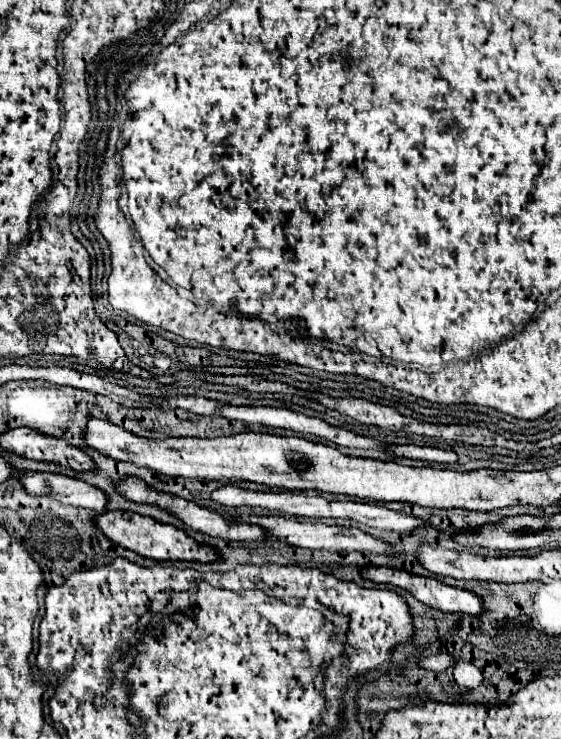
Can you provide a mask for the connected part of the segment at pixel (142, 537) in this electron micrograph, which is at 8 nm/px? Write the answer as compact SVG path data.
M104 511L102 515L98 515L94 519L96 527L116 545L126 547L142 557L150 557L156 561L214 561L216 553L206 547L206 545L198 545L194 539L190 539L182 529L176 529L174 525L160 525L158 521L150 519L150 517L142 517L138 513L132 511Z

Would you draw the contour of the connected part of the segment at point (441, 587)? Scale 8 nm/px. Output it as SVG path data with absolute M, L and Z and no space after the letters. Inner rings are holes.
M368 567L362 569L364 579L372 579L374 583L386 583L394 587L406 589L410 595L414 595L418 601L422 601L428 607L434 607L444 613L468 613L472 617L478 617L484 613L484 599L478 597L472 591L456 589L450 585L444 585L442 581L430 579L430 577L418 577L402 569L392 567Z

